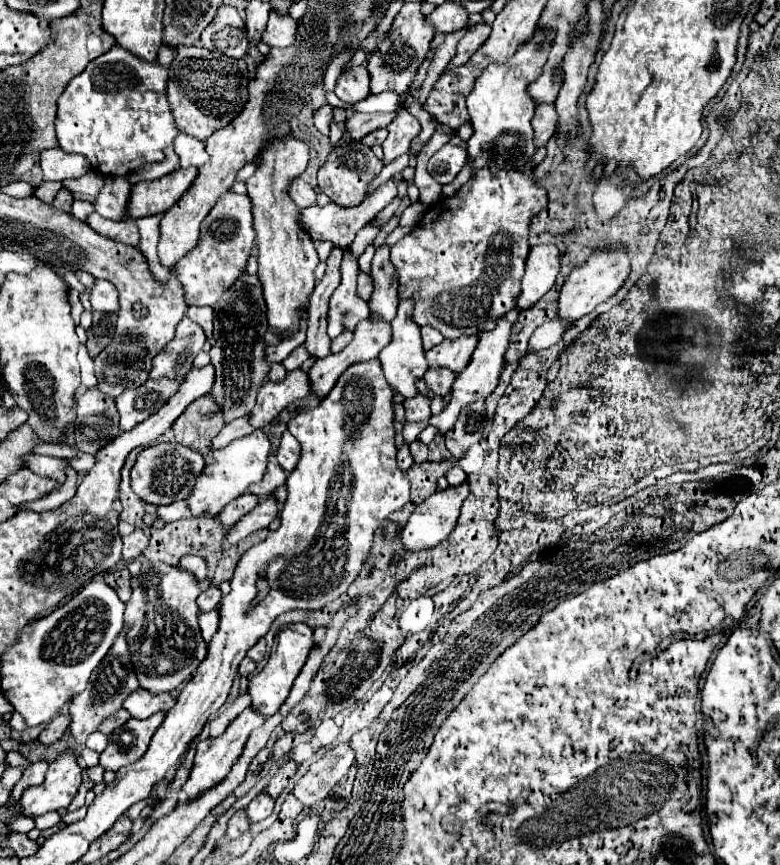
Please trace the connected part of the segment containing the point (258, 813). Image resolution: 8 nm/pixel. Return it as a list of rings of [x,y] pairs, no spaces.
[[[260,794],[260,796],[256,796],[250,804],[248,804],[248,808],[246,808],[246,816],[248,816],[248,820],[254,824],[254,822],[262,822],[262,820],[266,820],[270,814],[272,814],[272,808],[274,808],[274,800],[268,796],[268,794]]]

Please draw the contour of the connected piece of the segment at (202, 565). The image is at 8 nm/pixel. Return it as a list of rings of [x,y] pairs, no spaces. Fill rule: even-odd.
[[[184,556],[180,560],[180,566],[182,566],[182,570],[192,572],[196,582],[200,586],[204,586],[204,582],[206,582],[206,562],[202,558],[198,558],[198,556]]]

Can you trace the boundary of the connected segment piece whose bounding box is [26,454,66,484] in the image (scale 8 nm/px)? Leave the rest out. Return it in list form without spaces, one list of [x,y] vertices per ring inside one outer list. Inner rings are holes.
[[[28,456],[28,468],[34,470],[36,474],[44,474],[44,476],[50,476],[54,480],[58,480],[60,484],[64,482],[64,466],[66,466],[66,460],[60,460],[60,458],[50,458],[50,456]]]

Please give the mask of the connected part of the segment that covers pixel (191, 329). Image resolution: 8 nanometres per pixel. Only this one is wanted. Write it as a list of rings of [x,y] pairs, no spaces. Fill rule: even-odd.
[[[184,316],[176,328],[174,340],[166,344],[166,348],[154,358],[150,378],[186,374],[192,368],[192,360],[198,356],[204,342],[206,342],[204,328],[192,322],[188,316]]]

